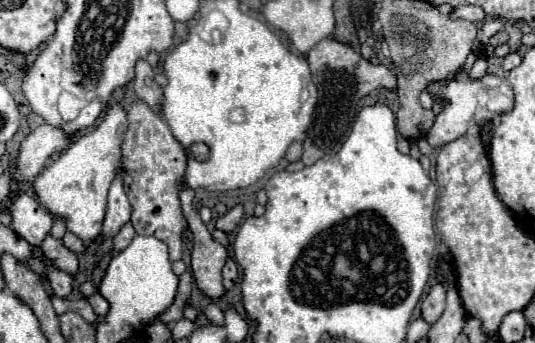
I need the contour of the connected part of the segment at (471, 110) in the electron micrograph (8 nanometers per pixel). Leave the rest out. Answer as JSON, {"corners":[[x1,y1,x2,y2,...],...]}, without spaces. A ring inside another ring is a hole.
{"corners":[[458,72,454,80,434,80,432,84,428,84,426,92,434,98,434,102,442,102,442,112,436,116,434,126,430,128,426,142,432,148,444,146,460,136,466,134,470,124,478,124,478,122,488,122,492,120,492,116,496,114,504,114,512,110,514,104,514,92,508,84,506,78,494,76,494,74,486,74,478,80,472,80,466,72]]}

